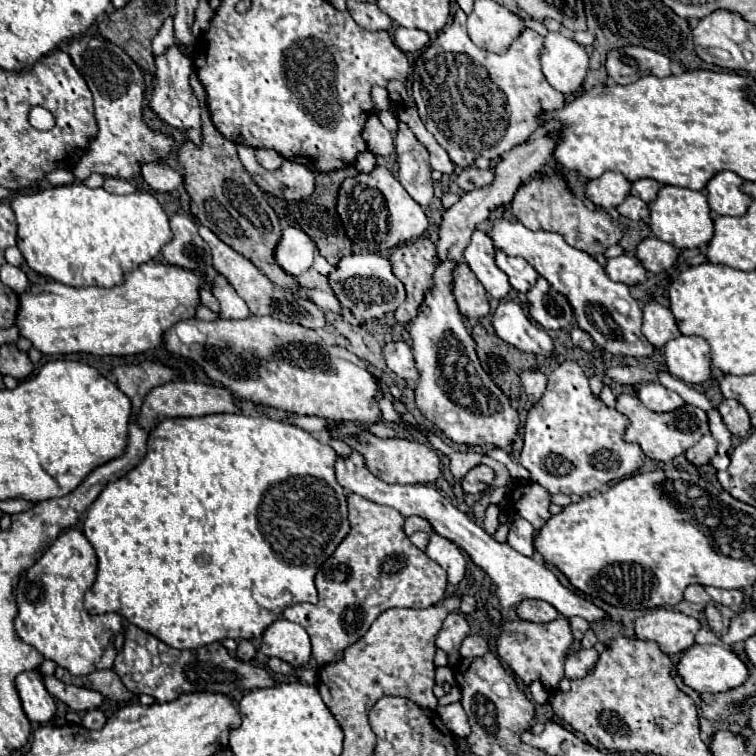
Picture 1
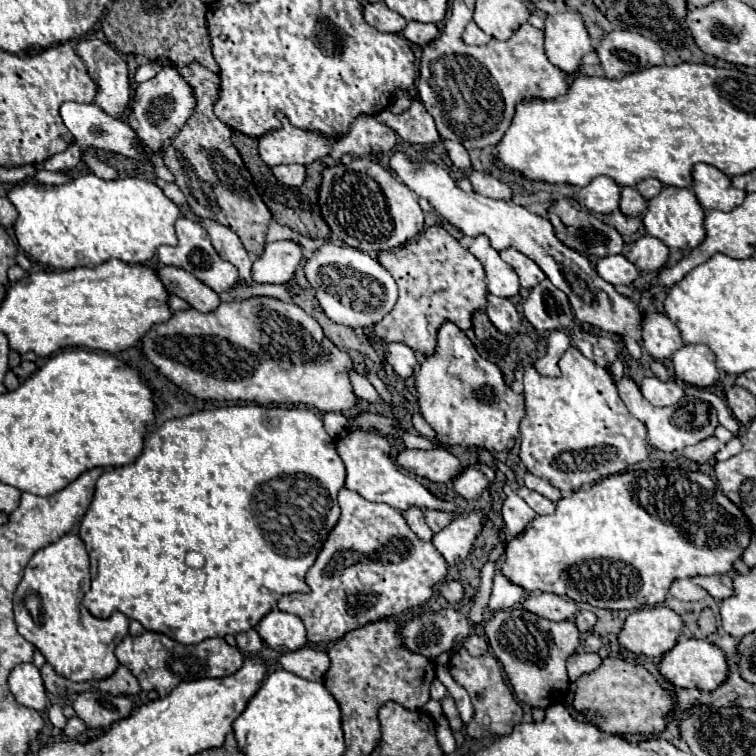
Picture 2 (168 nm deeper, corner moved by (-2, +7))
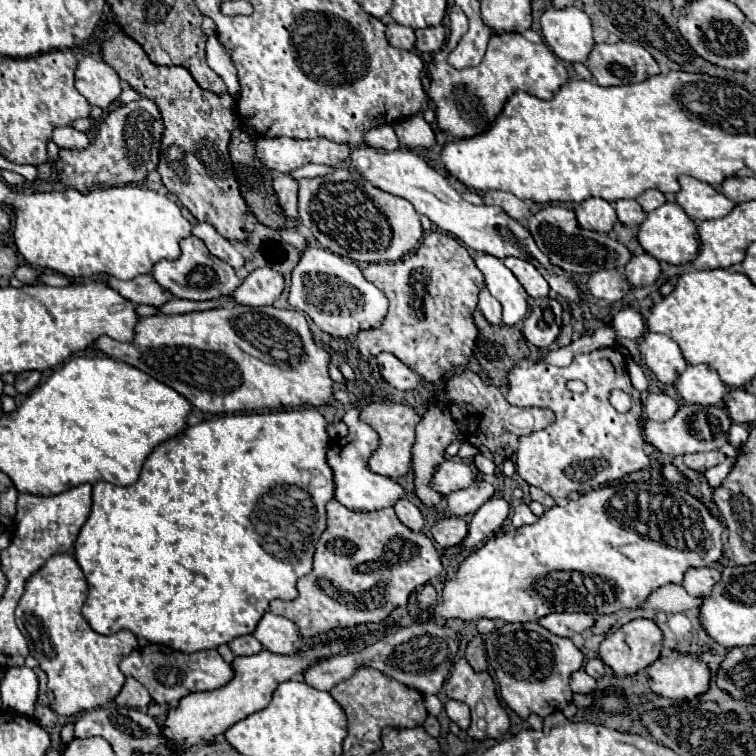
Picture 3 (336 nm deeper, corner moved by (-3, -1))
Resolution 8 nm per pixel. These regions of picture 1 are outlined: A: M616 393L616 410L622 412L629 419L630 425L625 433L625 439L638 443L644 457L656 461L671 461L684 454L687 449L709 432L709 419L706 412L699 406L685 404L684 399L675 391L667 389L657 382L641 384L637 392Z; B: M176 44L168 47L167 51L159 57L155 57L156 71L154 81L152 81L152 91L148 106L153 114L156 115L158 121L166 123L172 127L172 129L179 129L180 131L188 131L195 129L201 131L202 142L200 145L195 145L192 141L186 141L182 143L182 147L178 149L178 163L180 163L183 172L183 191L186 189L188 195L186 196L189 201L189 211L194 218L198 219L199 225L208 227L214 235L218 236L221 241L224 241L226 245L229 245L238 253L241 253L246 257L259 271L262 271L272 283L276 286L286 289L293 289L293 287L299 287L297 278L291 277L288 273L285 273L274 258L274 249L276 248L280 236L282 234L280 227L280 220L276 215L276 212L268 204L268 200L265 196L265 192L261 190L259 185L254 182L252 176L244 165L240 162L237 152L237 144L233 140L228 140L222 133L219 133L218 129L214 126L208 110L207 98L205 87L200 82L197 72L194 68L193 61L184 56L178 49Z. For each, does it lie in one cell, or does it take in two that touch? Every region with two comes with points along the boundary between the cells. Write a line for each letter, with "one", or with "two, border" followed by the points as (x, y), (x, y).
A: two, border (635, 392), (645, 406), (656, 412), (674, 410), (684, 403)
B: two, border (195, 71), (189, 75), (188, 81), (200, 103), (201, 130)

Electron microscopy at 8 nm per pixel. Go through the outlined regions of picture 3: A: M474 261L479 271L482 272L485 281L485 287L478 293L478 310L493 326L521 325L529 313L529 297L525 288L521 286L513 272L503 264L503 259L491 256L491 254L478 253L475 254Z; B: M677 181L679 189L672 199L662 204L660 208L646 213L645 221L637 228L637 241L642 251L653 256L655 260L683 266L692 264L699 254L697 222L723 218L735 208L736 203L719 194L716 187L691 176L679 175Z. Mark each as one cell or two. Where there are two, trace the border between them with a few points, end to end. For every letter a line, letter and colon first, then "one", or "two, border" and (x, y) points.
A: two, border (485, 287), (500, 304), (501, 320), (504, 323)
B: two, border (672, 198), (681, 210), (696, 222)

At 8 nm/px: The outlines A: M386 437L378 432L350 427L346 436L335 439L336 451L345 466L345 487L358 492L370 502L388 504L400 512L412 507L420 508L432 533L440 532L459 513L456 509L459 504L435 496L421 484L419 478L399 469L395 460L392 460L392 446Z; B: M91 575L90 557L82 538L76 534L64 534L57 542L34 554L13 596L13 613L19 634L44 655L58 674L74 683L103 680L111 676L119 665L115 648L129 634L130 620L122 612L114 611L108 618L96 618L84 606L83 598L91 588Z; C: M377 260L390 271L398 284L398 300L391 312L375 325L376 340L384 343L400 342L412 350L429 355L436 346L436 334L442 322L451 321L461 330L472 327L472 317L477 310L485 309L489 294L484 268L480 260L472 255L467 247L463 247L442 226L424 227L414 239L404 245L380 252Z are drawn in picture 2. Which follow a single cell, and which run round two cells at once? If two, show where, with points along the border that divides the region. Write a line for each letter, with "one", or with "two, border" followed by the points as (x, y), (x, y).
A: two, border (423, 511), (426, 508), (431, 508), (455, 514)
B: one
C: one

